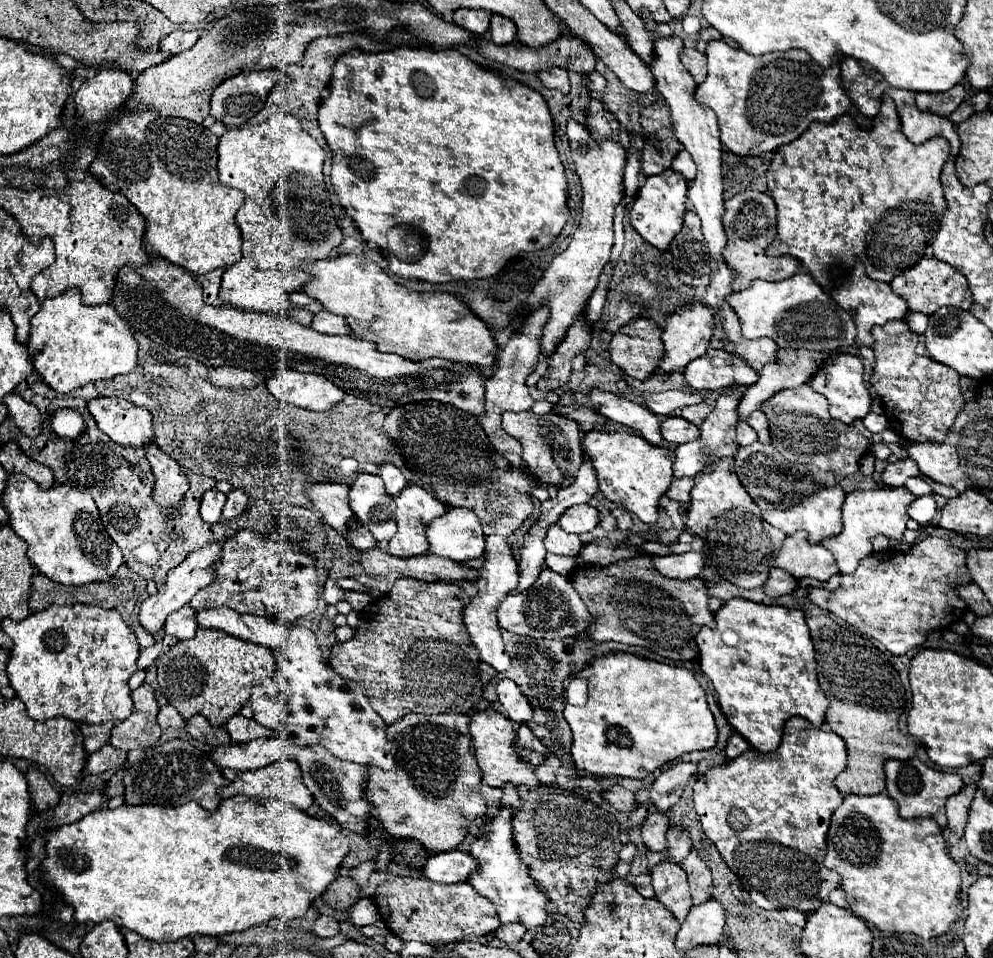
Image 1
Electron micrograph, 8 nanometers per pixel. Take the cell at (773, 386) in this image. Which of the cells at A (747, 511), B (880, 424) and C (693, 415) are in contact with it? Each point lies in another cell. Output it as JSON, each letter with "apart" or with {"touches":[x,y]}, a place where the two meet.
{"A":"apart","B":"apart","C":"apart"}

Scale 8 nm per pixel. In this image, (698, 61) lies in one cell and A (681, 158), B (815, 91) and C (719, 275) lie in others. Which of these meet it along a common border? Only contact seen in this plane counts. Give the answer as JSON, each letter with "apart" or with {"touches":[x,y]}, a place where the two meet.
{"A":"apart","B":{"touches":[706,68]},"C":{"touches":[685,67]}}

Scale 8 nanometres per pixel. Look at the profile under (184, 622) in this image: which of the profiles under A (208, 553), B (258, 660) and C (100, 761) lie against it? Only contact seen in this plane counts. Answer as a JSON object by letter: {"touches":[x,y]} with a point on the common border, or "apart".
{"A":{"touches":[173,611]},"B":{"touches":[189,638]},"C":"apart"}

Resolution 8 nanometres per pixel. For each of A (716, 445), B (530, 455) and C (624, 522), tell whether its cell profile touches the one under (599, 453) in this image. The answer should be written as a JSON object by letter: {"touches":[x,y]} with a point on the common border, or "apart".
{"A":{"touches":[674,461]},"B":{"touches":[582,447]},"C":{"touches":[625,507]}}

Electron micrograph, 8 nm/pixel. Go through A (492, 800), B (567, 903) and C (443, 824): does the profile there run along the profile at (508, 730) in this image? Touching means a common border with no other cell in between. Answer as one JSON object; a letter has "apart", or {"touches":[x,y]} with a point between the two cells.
{"A":{"touches":[490,785]},"B":{"touches":[529,785]},"C":{"touches":[473,752]}}

